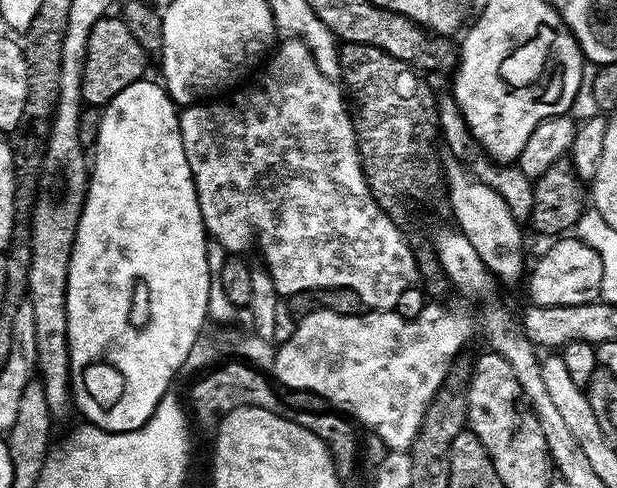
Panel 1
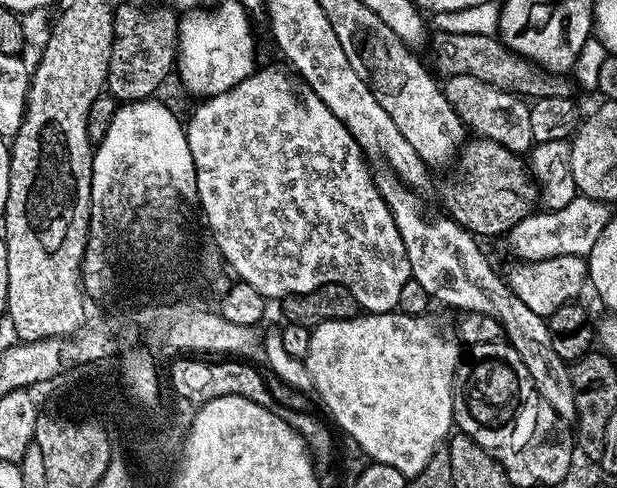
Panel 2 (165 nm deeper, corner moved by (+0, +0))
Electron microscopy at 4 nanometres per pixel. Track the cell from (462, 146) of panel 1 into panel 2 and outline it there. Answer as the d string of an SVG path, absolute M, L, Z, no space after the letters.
M470 75L447 77L442 87L460 120L469 131L474 130L475 137L496 141L517 154L527 153L533 147L535 140L530 119L532 109L523 97L508 91L500 91L492 84L471 78Z

